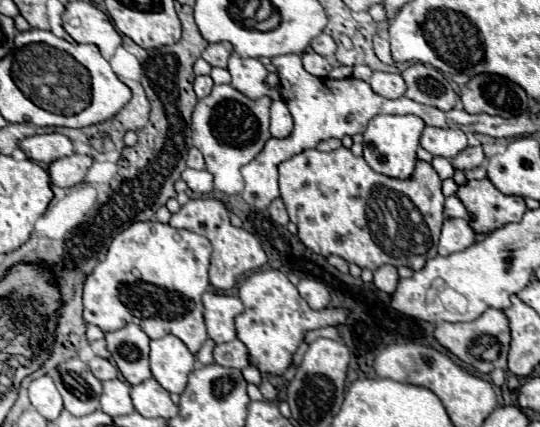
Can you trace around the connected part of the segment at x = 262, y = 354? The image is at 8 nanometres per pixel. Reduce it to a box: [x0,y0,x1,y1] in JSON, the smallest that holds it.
[235,270,347,402]

